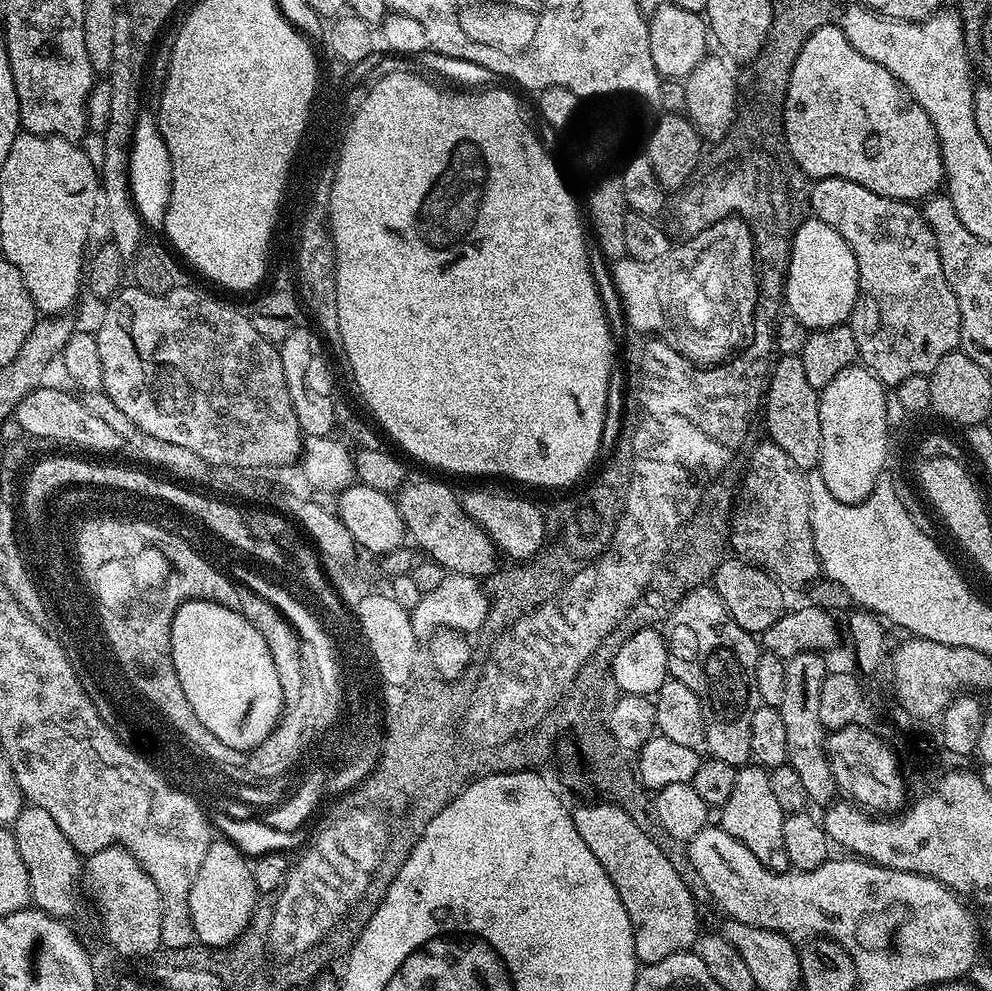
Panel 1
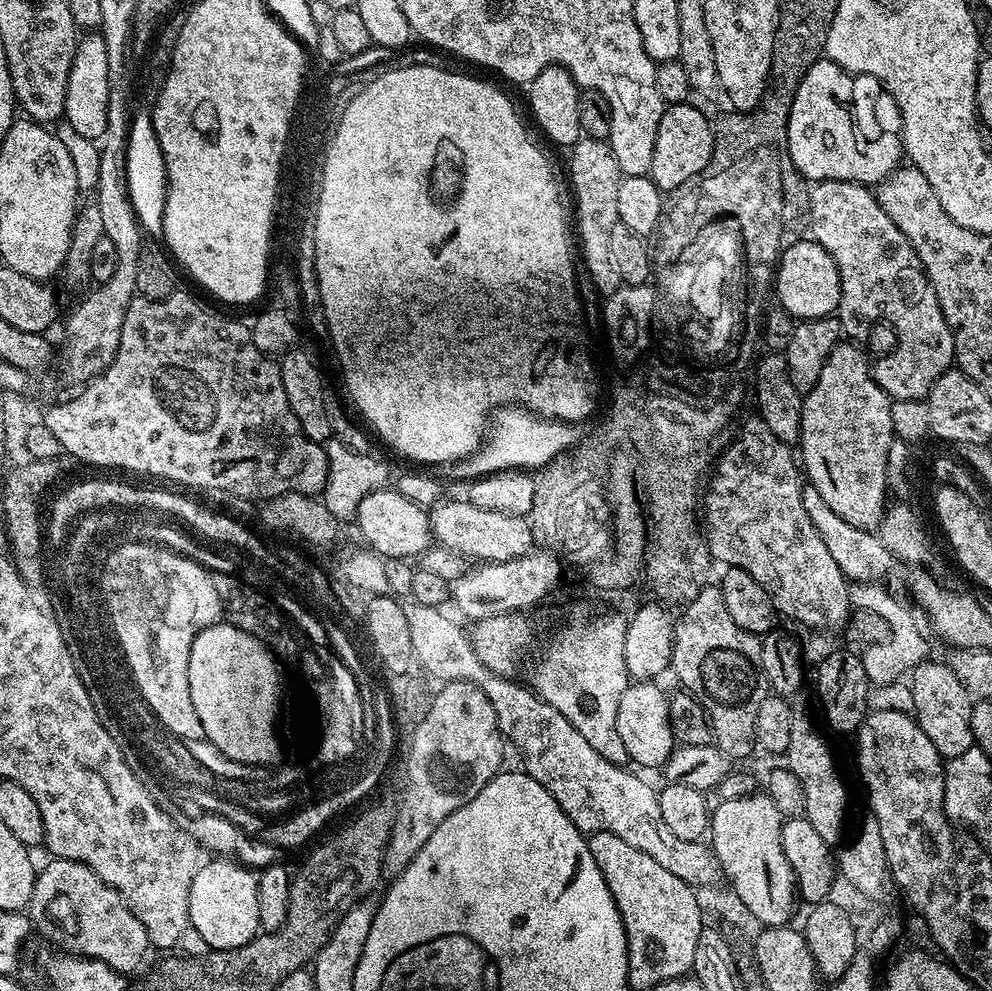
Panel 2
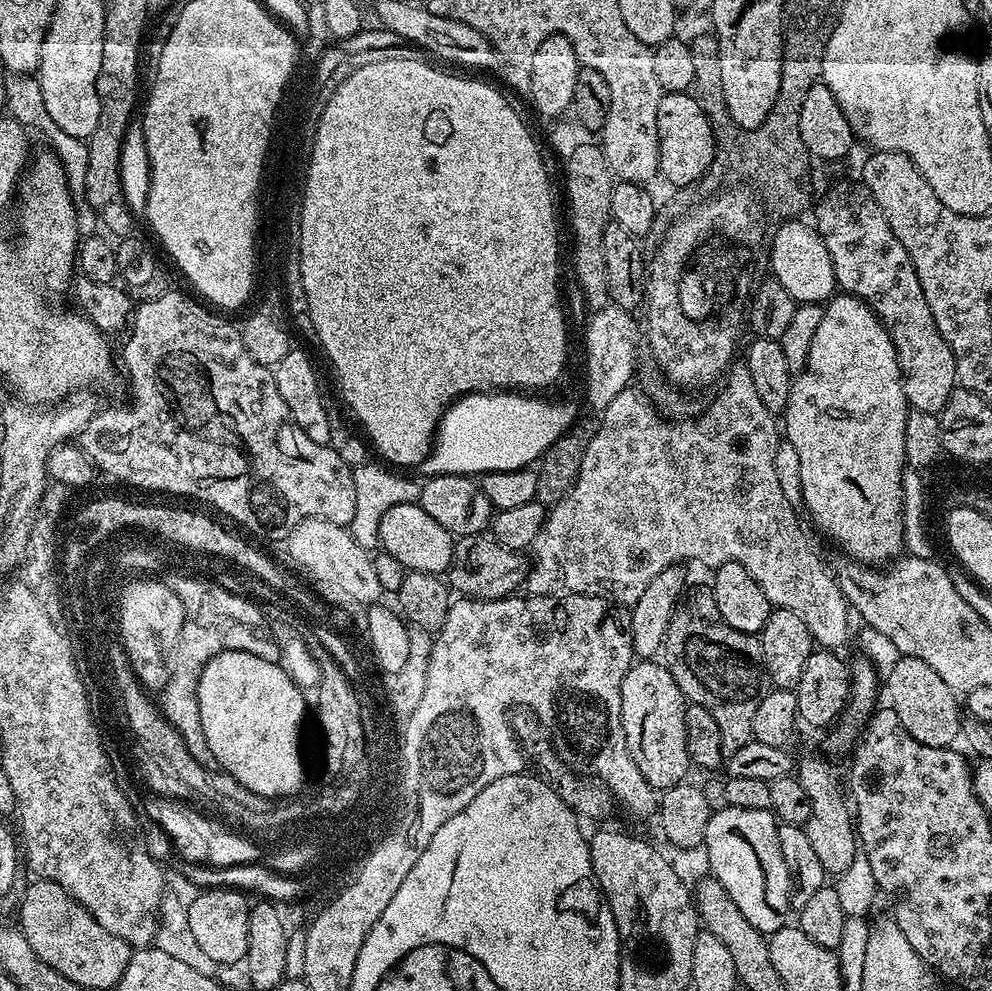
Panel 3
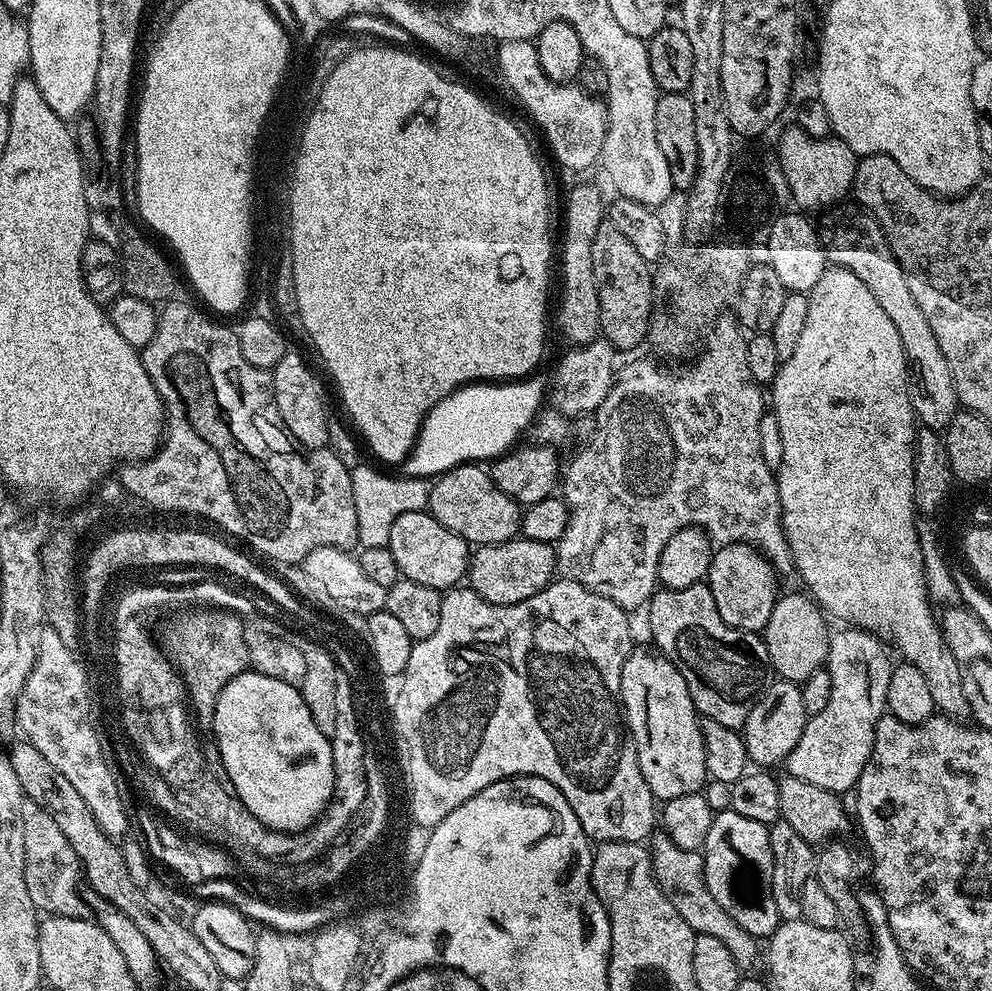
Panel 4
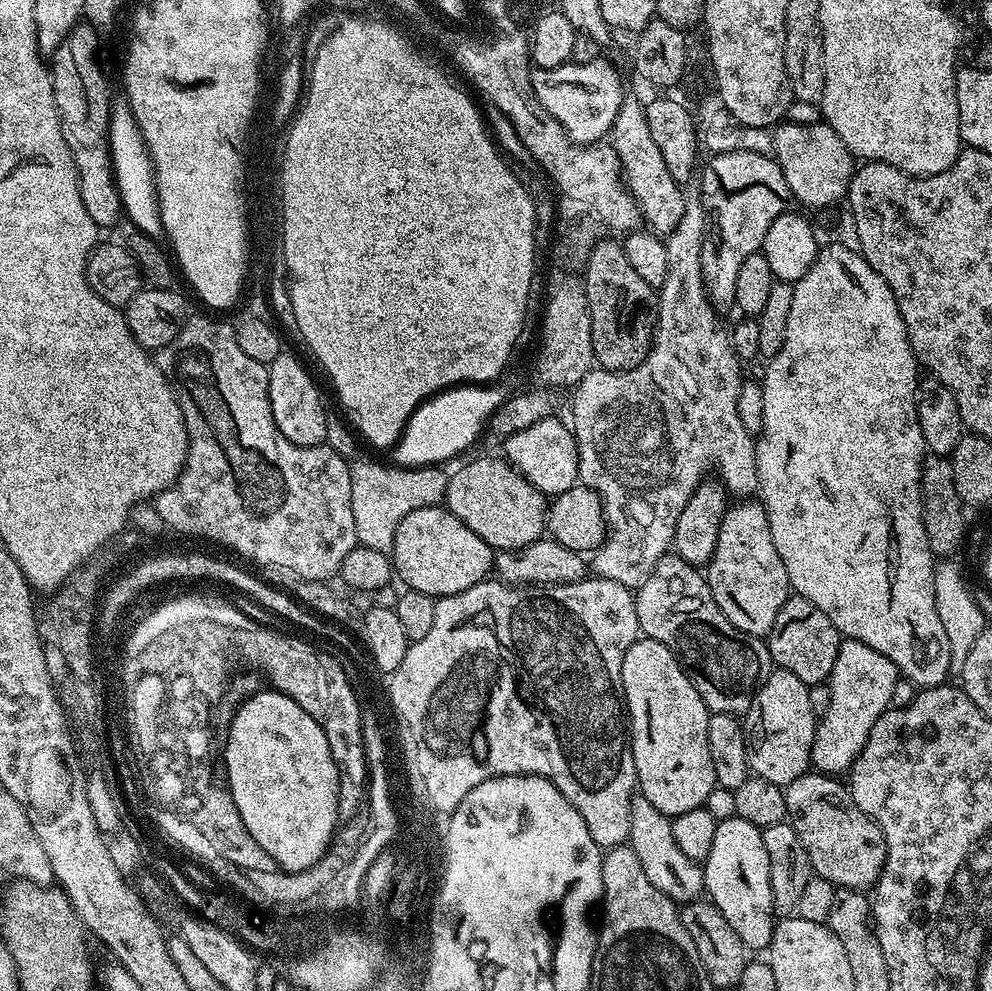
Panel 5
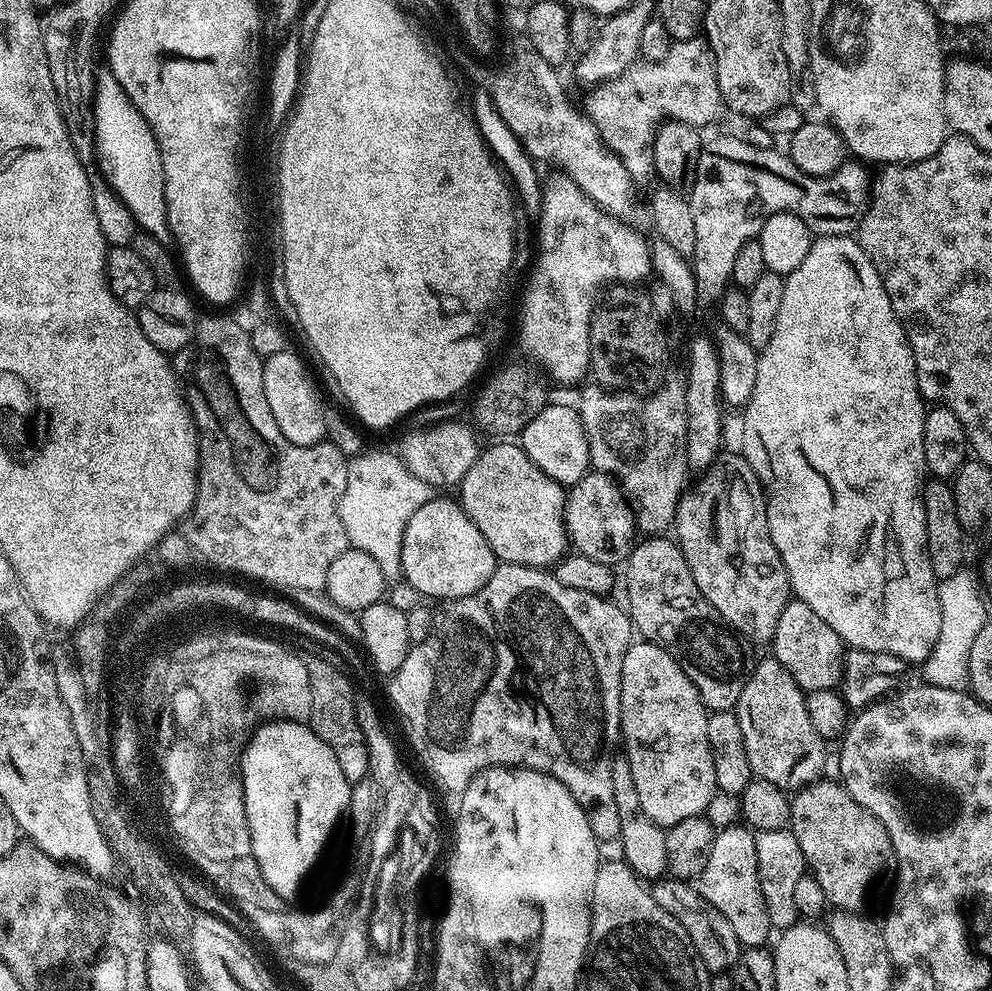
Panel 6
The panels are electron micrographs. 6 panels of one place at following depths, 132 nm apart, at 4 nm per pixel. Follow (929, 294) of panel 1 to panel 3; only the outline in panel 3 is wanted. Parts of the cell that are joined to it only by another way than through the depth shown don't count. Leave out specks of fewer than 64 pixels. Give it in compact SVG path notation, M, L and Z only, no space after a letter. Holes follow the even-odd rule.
M840 180L819 200L814 204L814 227L830 254L839 291L864 301L884 323L894 342L909 405L918 412L938 414L958 386L956 363L946 338L938 330L938 322L934 322L934 314L930 314L906 246L898 242L886 214L882 214L882 206L874 202L874 194L862 182Z

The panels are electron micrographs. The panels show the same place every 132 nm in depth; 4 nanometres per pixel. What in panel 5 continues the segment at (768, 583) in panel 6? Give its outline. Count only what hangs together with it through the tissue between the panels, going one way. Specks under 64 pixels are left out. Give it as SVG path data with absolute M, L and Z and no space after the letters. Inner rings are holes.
M748 498L743 502L733 503L725 511L718 530L714 554L706 565L706 579L714 594L714 602L720 607L722 614L726 614L726 618L730 618L734 626L738 626L738 630L751 636L767 637L769 630L774 626L774 618L778 618L778 610L782 610L782 606L788 601L790 585L786 566L782 566L778 550L774 550L774 538L770 534L770 522L763 503Z

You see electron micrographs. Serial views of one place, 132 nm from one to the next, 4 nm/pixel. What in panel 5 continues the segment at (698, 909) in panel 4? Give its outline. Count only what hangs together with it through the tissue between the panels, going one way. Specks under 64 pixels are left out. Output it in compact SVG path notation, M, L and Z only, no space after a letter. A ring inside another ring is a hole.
M633 795L632 801L628 803L628 825L630 834L627 847L632 848L638 856L638 863L646 873L646 878L650 878L651 884L680 906L701 899L704 892L703 867L697 861L686 858L686 854L682 854L678 842L674 842L671 819L662 814L662 810L655 808L650 803L650 798Z

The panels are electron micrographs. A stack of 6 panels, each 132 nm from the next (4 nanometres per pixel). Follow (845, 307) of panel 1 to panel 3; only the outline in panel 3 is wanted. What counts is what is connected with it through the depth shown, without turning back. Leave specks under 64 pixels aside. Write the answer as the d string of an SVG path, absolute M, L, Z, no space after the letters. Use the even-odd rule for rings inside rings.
M803 219L788 220L782 224L775 233L770 236L770 256L772 252L771 275L801 304L824 304L837 291L836 275L834 266L830 262L830 254L822 242L822 238L811 223L803 224Z

